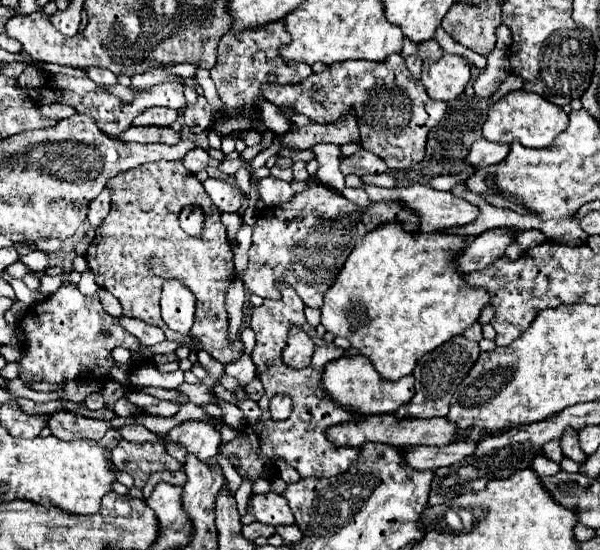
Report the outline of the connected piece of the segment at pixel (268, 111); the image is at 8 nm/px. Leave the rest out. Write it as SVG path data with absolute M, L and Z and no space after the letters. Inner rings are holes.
M267 102L260 108L260 113L266 127L271 129L275 135L283 135L289 130L289 119L275 105Z

